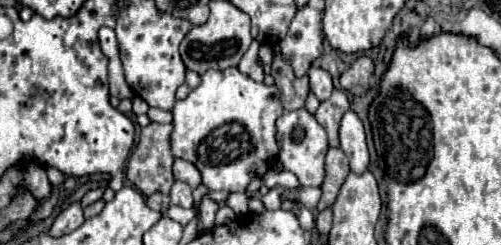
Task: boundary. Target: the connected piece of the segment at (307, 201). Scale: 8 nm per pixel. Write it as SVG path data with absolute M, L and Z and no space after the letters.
M301 188L301 190L283 190L283 196L289 200L297 200L309 210L315 210L319 198L321 198L321 188Z

